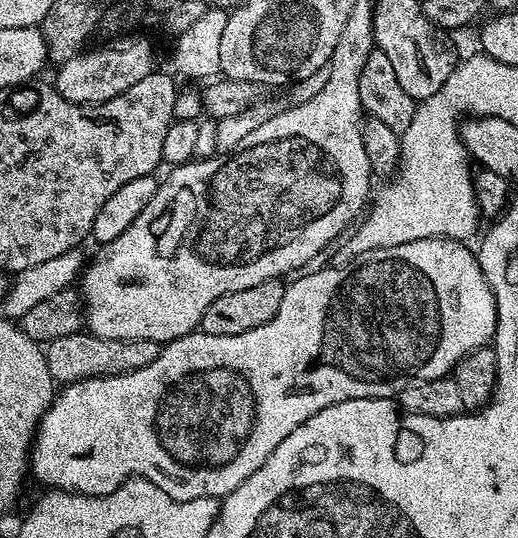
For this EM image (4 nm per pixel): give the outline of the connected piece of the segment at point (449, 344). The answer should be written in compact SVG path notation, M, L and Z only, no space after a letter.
M437 237L437 238L434 238L434 239L415 239L415 240L414 240L414 241L406 241L406 242L405 242L405 243L402 243L402 244L400 244L400 245L390 245L390 246L389 246L389 247L379 247L379 248L378 248L378 249L370 249L370 250L369 250L369 251L363 251L363 253L361 253L361 254L360 254L360 255L357 255L357 256L355 256L355 258L353 258L353 259L352 259L352 260L351 260L351 263L352 263L352 267L324 267L324 268L322 268L322 269L321 269L321 271L312 271L312 272L310 272L310 273L309 273L309 275L304 275L304 274L301 274L301 275L300 275L300 276L299 276L299 277L296 277L296 278L300 278L300 277L301 277L301 279L296 279L296 280L294 280L294 281L293 281L293 283L292 283L292 284L291 284L291 283L290 283L290 282L289 282L289 283L288 283L288 284L287 284L287 286L285 286L285 288L284 288L284 296L283 296L283 297L282 297L282 303L281 303L281 304L280 304L280 305L278 305L278 311L277 311L277 312L276 312L276 313L274 313L274 317L273 317L273 318L272 318L272 319L271 319L271 320L270 320L270 321L266 321L266 325L258 325L258 329L250 329L250 333L238 333L238 334L237 334L237 335L235 335L235 336L234 336L234 337L214 337L214 336L213 336L213 335L205 335L205 334L203 334L203 333L193 333L193 334L191 334L191 335L184 335L184 336L182 336L182 338L180 338L180 339L174 339L174 340L172 340L172 342L171 342L171 343L165 343L165 344L163 344L163 347L162 347L162 349L161 349L161 350L160 350L160 352L159 352L159 353L158 353L158 357L157 357L157 358L156 358L156 359L155 359L155 360L154 360L154 361L150 361L150 365L142 365L142 369L134 369L134 370L133 370L133 371L131 371L131 372L130 372L130 373L126 373L126 374L125 374L125 375L107 375L107 376L106 376L106 377L98 377L98 378L97 378L97 379L83 379L83 380L82 380L82 381L78 381L78 382L77 382L77 383L69 383L69 384L67 384L67 386L65 386L65 387L64 387L64 388L63 388L63 390L61 390L61 391L60 391L60 392L59 392L59 394L57 394L57 396L56 396L56 398L55 398L55 399L53 399L53 400L52 400L52 402L51 402L51 403L49 403L49 404L48 404L48 413L47 413L47 416L46 416L46 417L45 417L45 418L43 418L43 419L41 419L41 421L40 421L40 423L39 423L39 425L38 425L38 426L36 426L36 437L35 437L35 439L33 439L33 440L32 440L32 450L31 450L31 452L30 452L30 475L31 475L31 478L33 478L33 477L34 477L34 478L36 478L36 479L37 479L37 481L38 481L38 482L40 482L40 483L45 483L45 484L44 484L44 485L43 485L43 486L44 486L44 487L45 487L45 488L48 488L48 489L55 489L55 490L57 490L57 491L70 491L70 492L76 492L76 493L78 493L78 494L82 494L82 495L104 495L104 494L110 494L110 493L112 493L112 492L113 492L113 491L114 491L114 490L116 490L116 489L118 489L118 488L119 488L119 487L120 487L120 486L121 486L121 485L123 485L123 483L124 483L124 481L125 481L125 480L128 480L128 479L131 479L131 478L133 478L133 477L135 477L135 476L140 476L140 477L141 477L141 478L143 478L143 479L145 479L145 480L146 480L146 481L150 481L150 482L153 482L153 483L154 483L154 485L156 485L156 486L158 486L158 487L159 487L159 488L160 488L160 489L162 489L162 491L163 491L163 492L165 492L165 493L168 493L168 494L169 494L169 495L170 495L170 497L172 497L172 498L173 498L173 499L177 499L177 500L178 500L178 501L190 501L190 500L191 500L191 499L194 499L194 498L210 498L210 497L223 497L223 496L226 496L226 495L229 495L229 493L230 493L230 492L232 492L232 491L233 491L233 490L234 490L234 489L238 489L238 485L242 485L242 481L246 481L246 477L250 477L250 473L254 473L254 472L255 472L255 471L257 471L257 469L258 469L258 468L259 468L259 467L260 467L260 466L262 466L262 465L263 465L263 463L264 463L264 462L266 462L266 461L267 461L267 459L268 459L268 458L269 458L269 457L270 457L270 453L274 453L274 449L278 449L278 445L279 445L279 444L280 444L280 443L281 443L281 442L282 442L282 440L283 440L283 439L285 439L285 437L287 437L287 435L288 435L288 434L290 434L290 433L291 433L291 431L293 431L293 430L294 430L294 429L298 429L298 425L302 425L302 424L303 424L303 423L304 423L304 422L306 422L306 421L307 421L307 420L308 420L308 418L309 418L309 417L311 417L311 415L313 415L313 414L314 414L314 413L318 413L318 412L319 412L319 411L321 411L321 410L322 410L322 409L326 409L326 408L327 408L327 407L328 407L328 404L330 404L330 403L341 403L341 402L342 402L342 401L346 401L346 400L347 400L347 399L350 399L350 398L353 398L353 399L392 399L392 398L393 398L393 396L395 396L395 393L396 393L396 391L397 391L397 389L398 389L398 388L399 388L399 387L400 387L400 386L402 386L402 385L403 385L403 383L404 383L404 382L405 382L405 381L407 381L407 379L433 379L433 378L434 378L434 377L442 377L442 376L443 376L443 375L448 375L448 374L449 374L449 372L451 372L451 371L452 371L452 370L453 370L453 368L454 368L454 366L455 366L455 365L456 365L456 363L457 363L457 362L459 362L459 360L460 360L460 359L461 359L461 358L463 358L463 356L464 356L464 355L468 355L468 354L469 354L469 353L471 353L471 351L472 351L472 350L474 350L474 349L476 349L476 348L477 348L477 347L483 347L483 346L485 346L485 344L487 344L487 343L488 343L488 342L489 342L489 340L491 340L491 339L492 339L492 338L493 338L493 335L494 335L494 332L495 332L495 330L496 330L496 302L495 302L495 301L494 301L494 297L493 297L493 296L492 296L492 291L491 291L491 290L490 290L490 289L489 289L489 288L488 288L488 283L487 283L487 281L485 281L485 279L484 279L484 274L483 274L483 273L482 273L482 269L481 269L481 268L480 268L480 261L479 261L479 258L478 258L478 255L477 255L477 252L476 252L476 251L475 251L475 250L473 250L473 248L472 248L472 251L471 251L471 249L470 249L470 248L468 248L468 247L464 247L464 246L468 246L468 245L465 245L465 244L464 244L464 243L463 243L463 242L461 242L461 240L459 240L459 239L453 239L453 238L451 238L451 237Z

